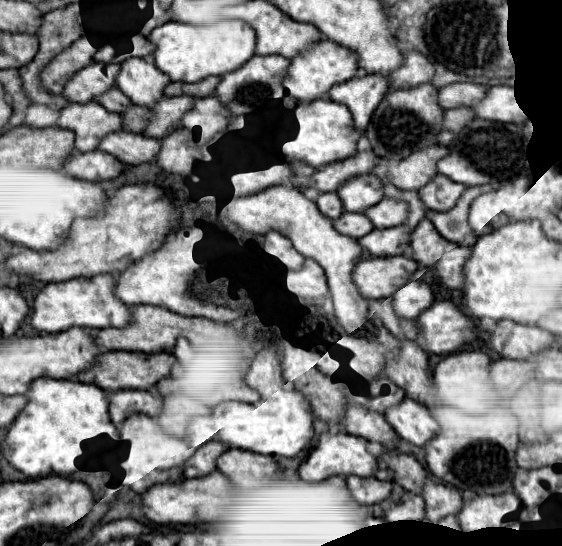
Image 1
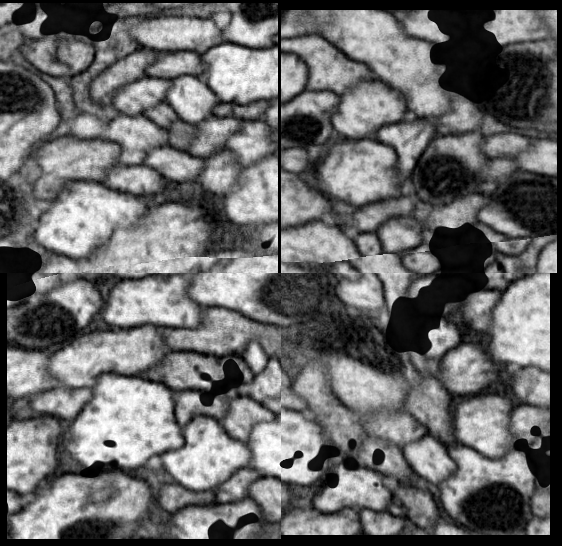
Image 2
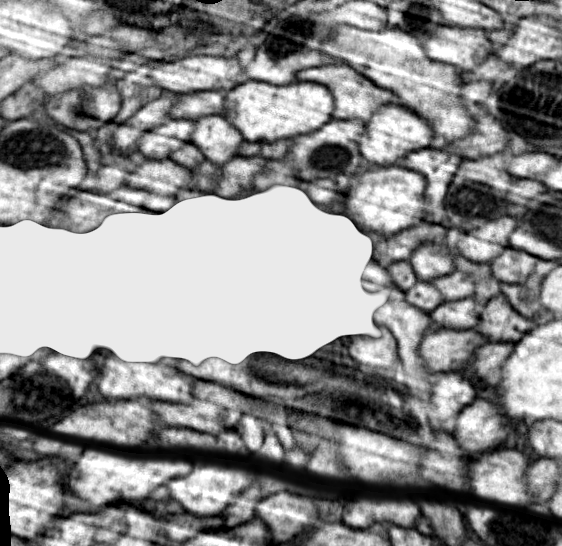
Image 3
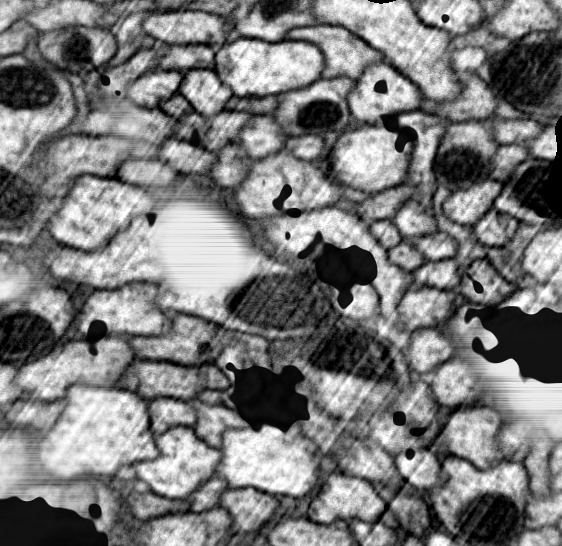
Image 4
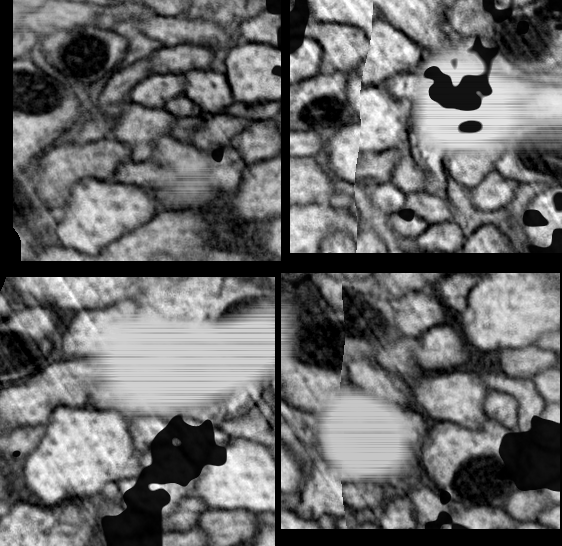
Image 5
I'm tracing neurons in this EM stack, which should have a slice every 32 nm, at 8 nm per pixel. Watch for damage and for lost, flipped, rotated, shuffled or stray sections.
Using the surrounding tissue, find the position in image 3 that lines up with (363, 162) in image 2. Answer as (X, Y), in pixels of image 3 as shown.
(395, 190)

